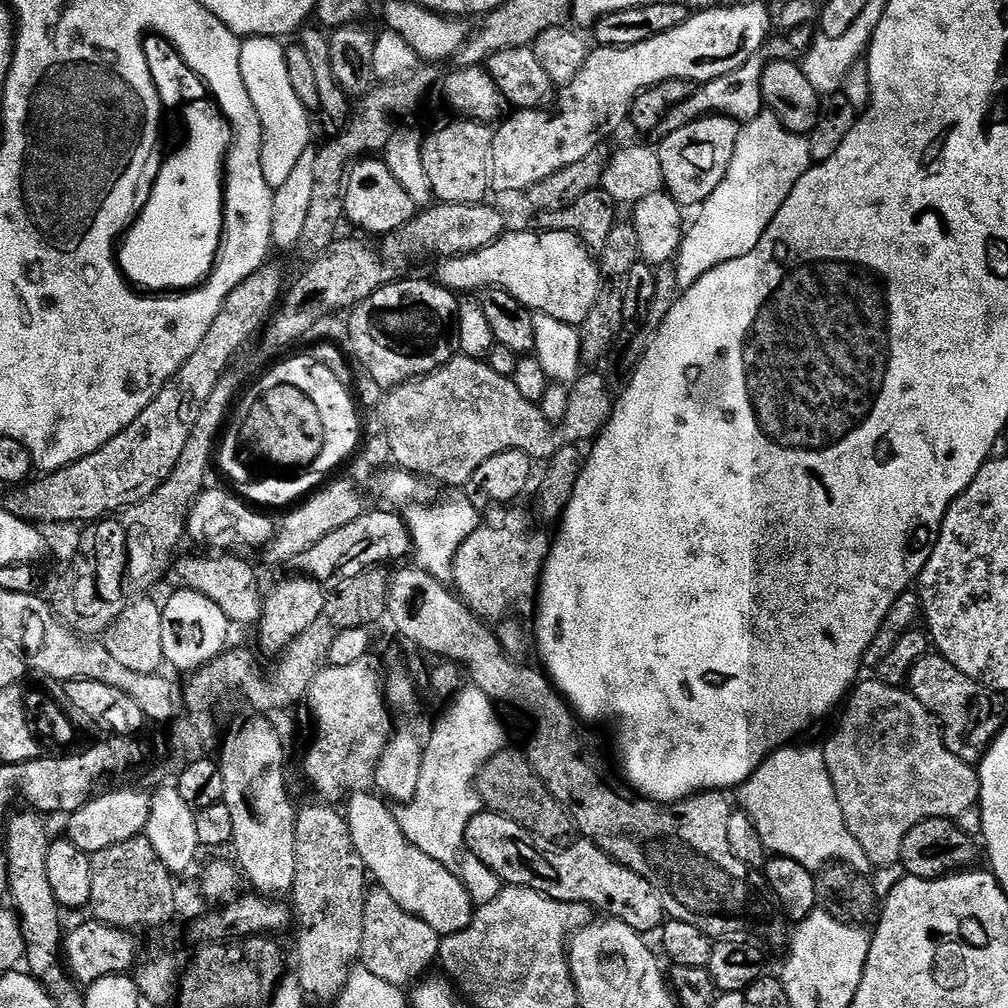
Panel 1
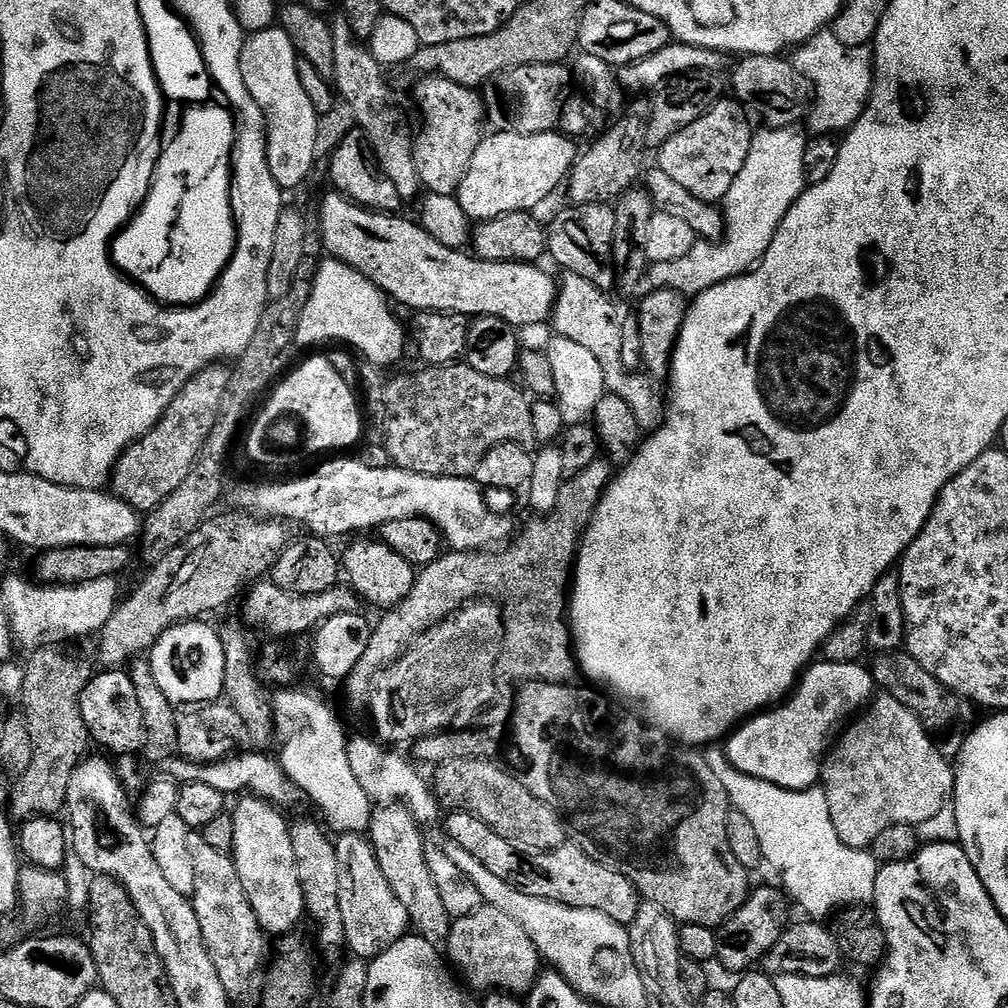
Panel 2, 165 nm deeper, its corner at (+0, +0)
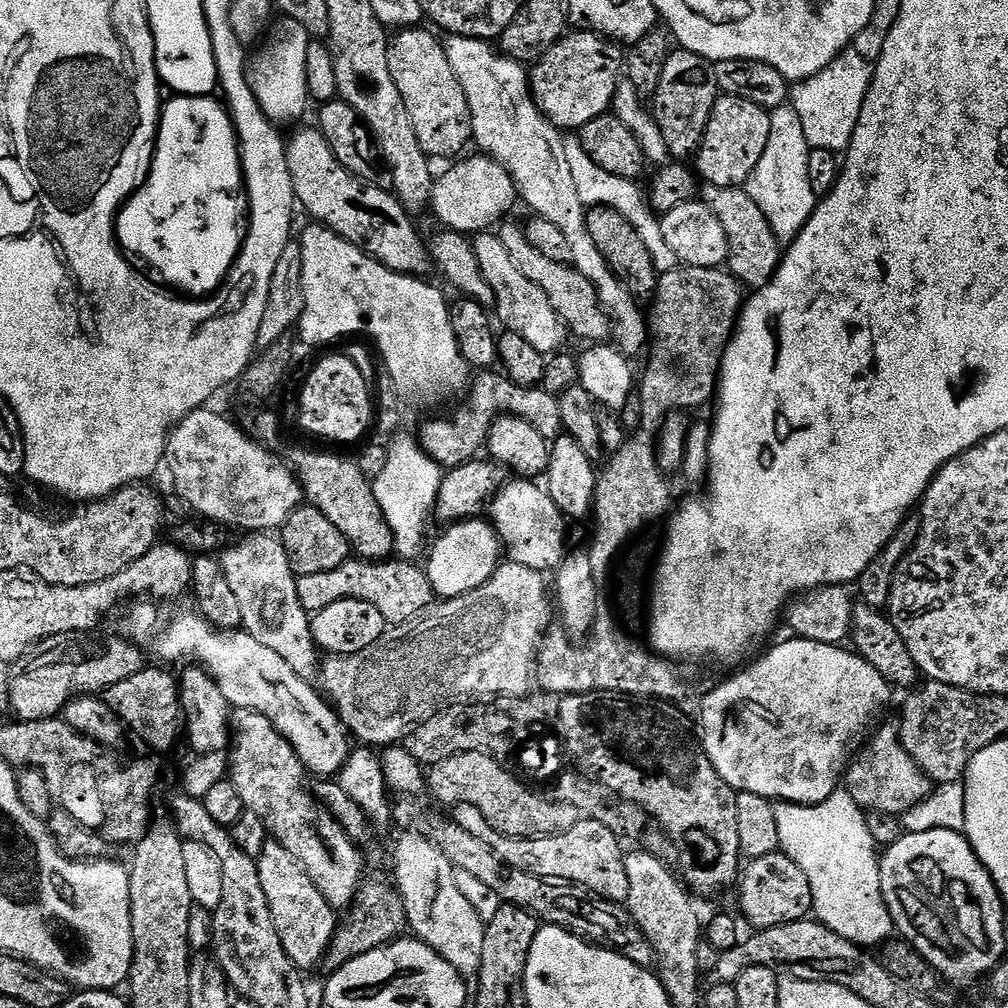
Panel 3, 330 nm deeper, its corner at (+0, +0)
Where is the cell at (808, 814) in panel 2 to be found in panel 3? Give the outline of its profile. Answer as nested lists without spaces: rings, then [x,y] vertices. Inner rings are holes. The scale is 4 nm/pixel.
[[[837,790],[821,804],[789,804],[780,802],[773,807],[777,820],[779,847],[806,874],[812,891],[815,919],[826,925],[834,934],[846,938],[852,944],[883,945],[888,935],[893,935],[894,925],[890,910],[884,905],[880,881],[880,856],[878,845],[868,829],[865,813],[857,808],[848,791]]]

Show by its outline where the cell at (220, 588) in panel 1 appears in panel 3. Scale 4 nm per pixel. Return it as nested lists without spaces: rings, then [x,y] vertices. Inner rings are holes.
[[[349,558],[338,570],[326,570],[326,574],[310,574],[306,583],[297,583],[296,592],[300,597],[307,597],[308,588],[312,587],[313,602],[311,611],[318,613],[326,606],[339,600],[361,600],[370,602],[378,614],[389,625],[395,626],[412,620],[420,612],[424,612],[434,603],[432,583],[428,580],[427,571],[416,562],[404,558],[389,558],[383,562],[373,562],[359,558]]]

